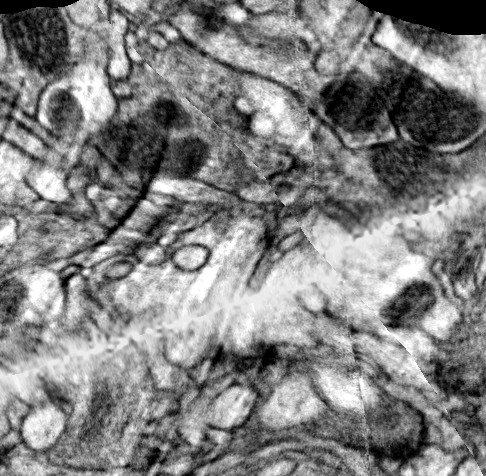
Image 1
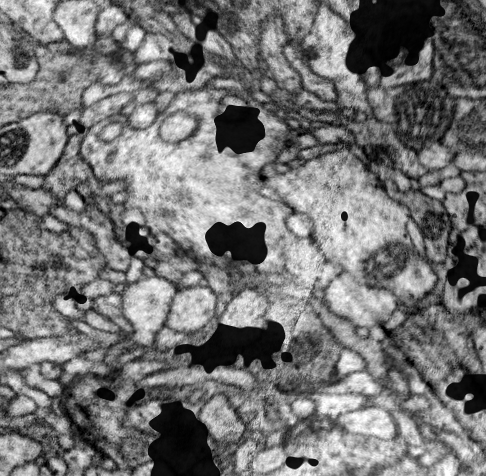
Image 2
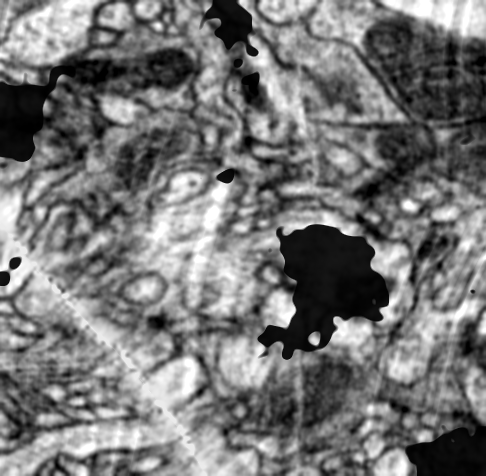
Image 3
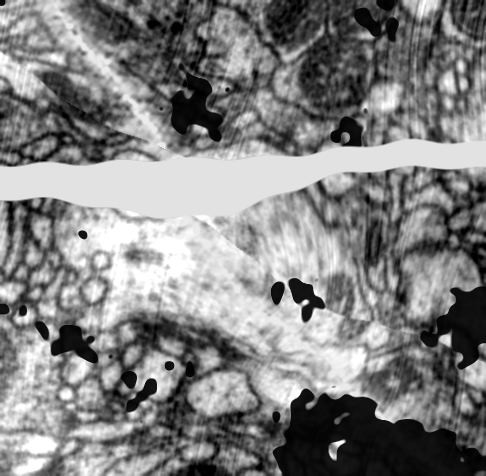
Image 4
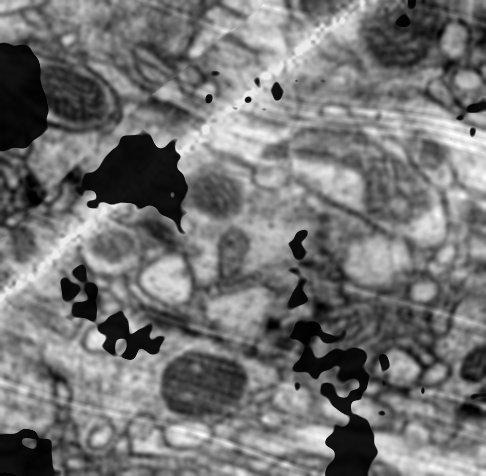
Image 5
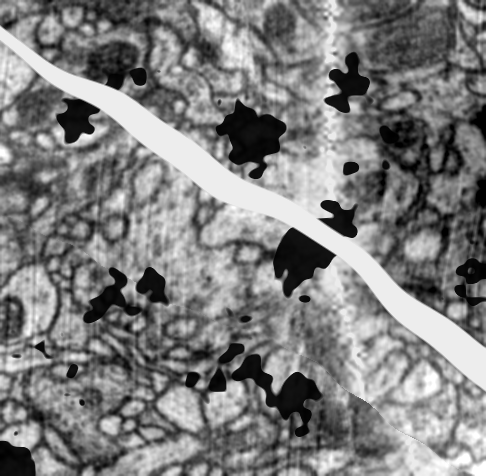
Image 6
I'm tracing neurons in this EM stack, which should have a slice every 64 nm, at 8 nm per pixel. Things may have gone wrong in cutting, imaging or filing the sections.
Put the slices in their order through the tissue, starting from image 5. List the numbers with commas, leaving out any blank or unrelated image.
5, 4, 1, 2, 6, 3

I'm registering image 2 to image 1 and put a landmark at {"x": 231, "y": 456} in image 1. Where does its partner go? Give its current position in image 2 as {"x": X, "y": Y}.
{"x": 169, "y": 364}

